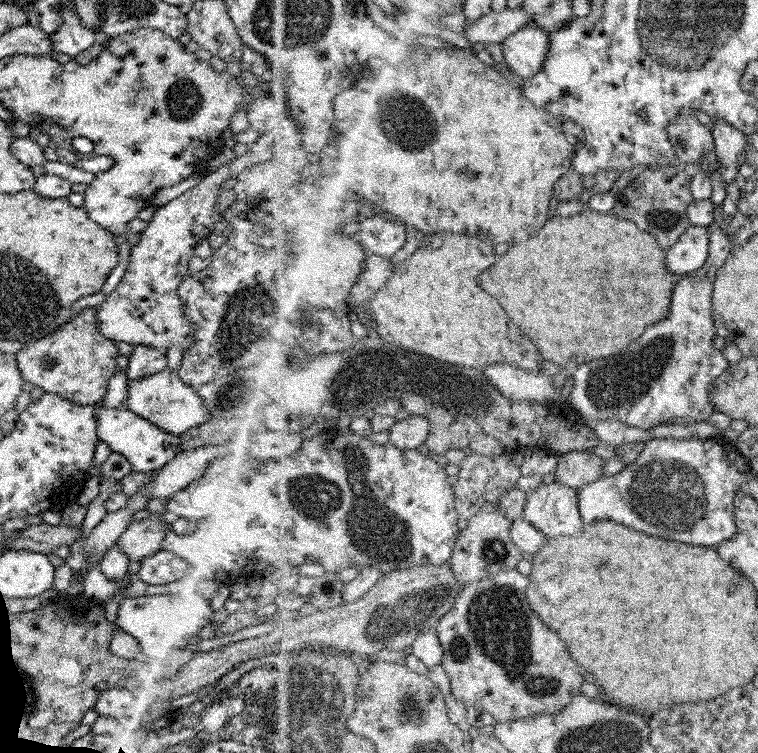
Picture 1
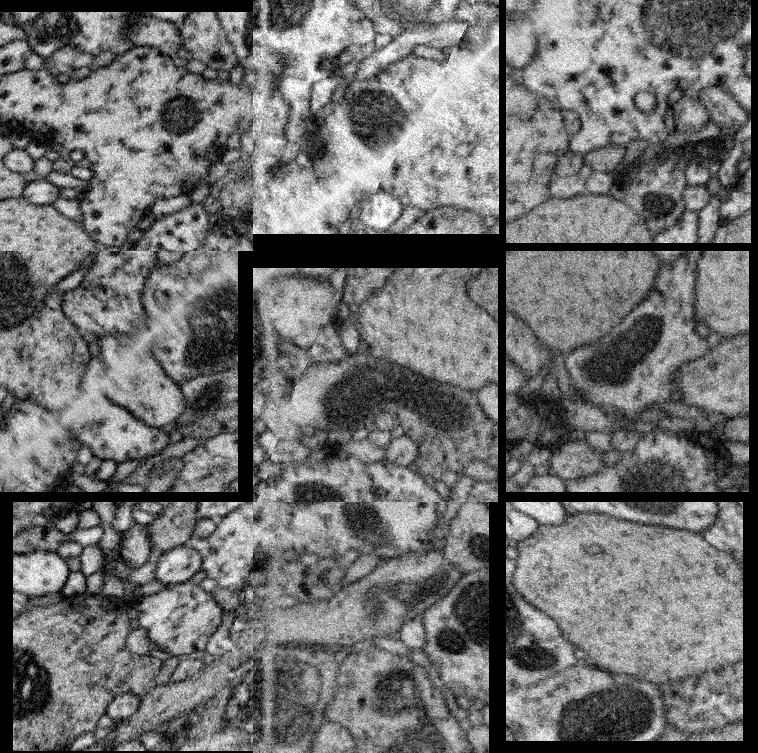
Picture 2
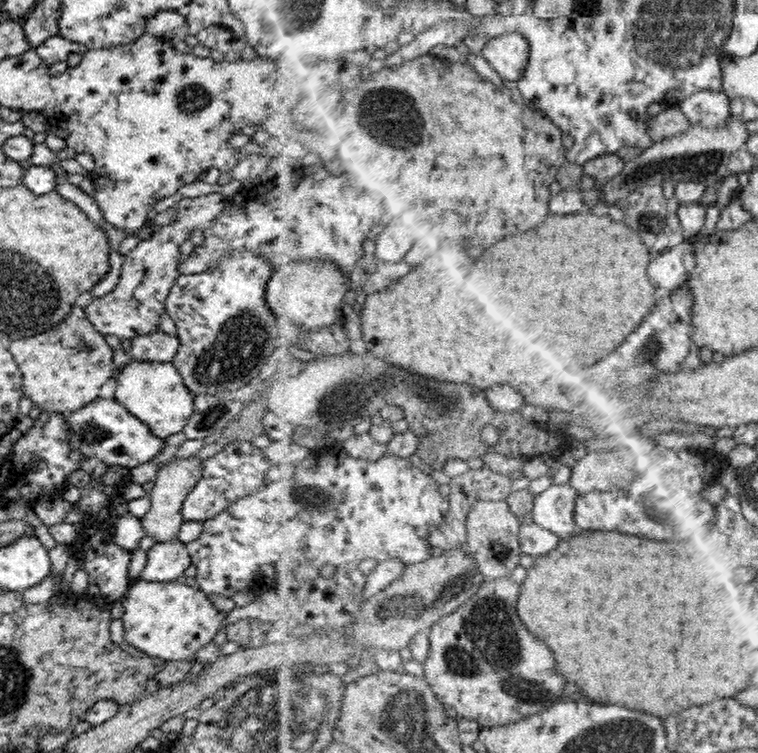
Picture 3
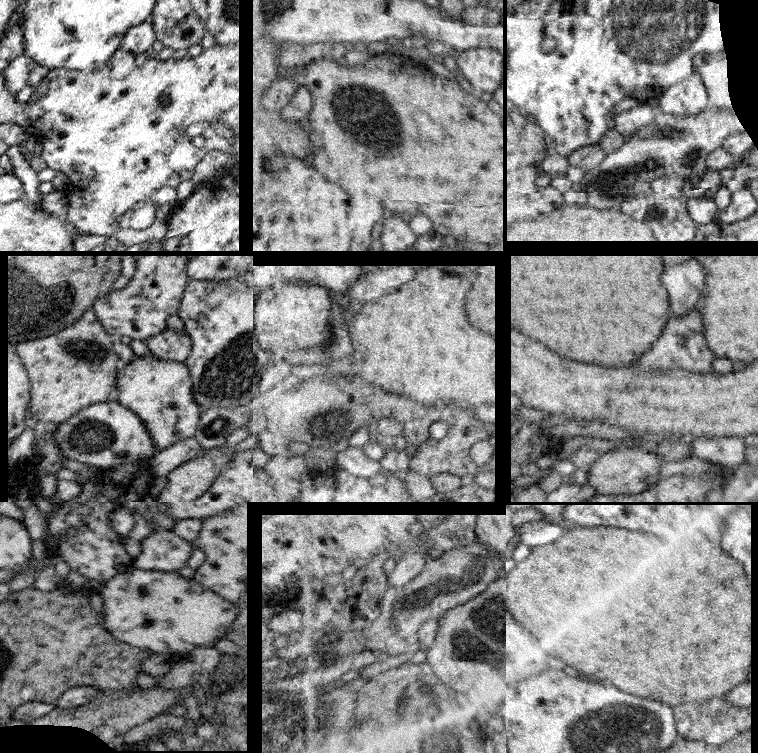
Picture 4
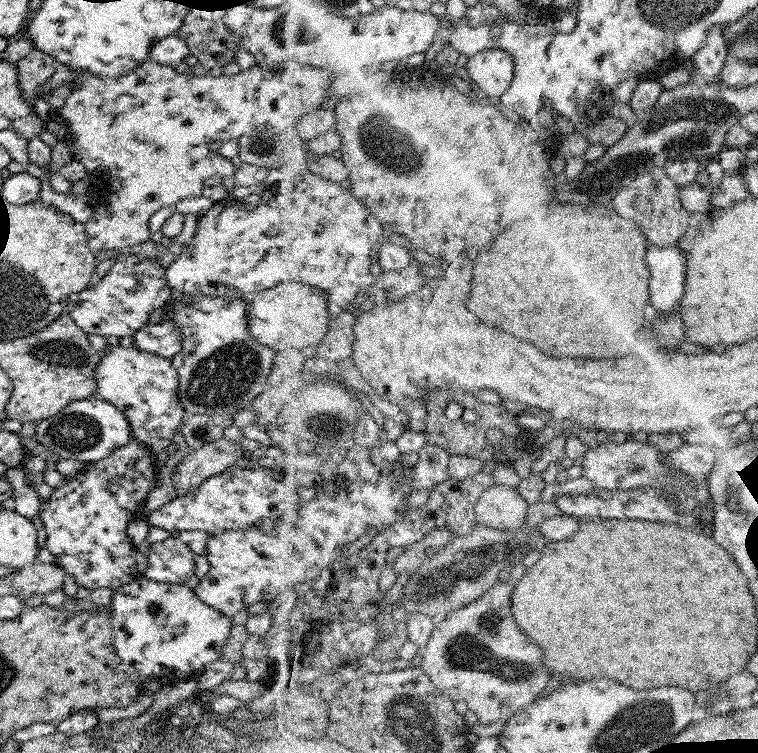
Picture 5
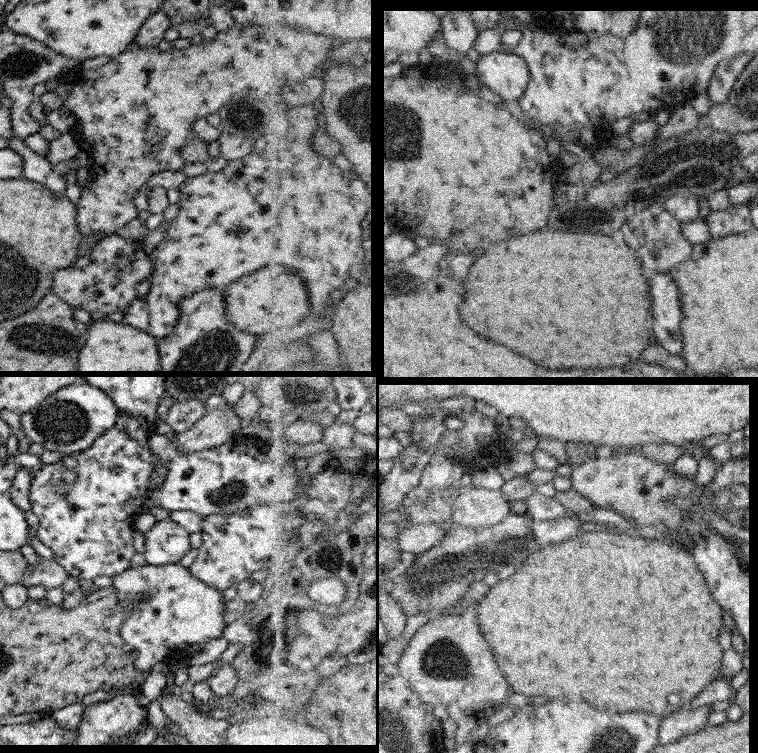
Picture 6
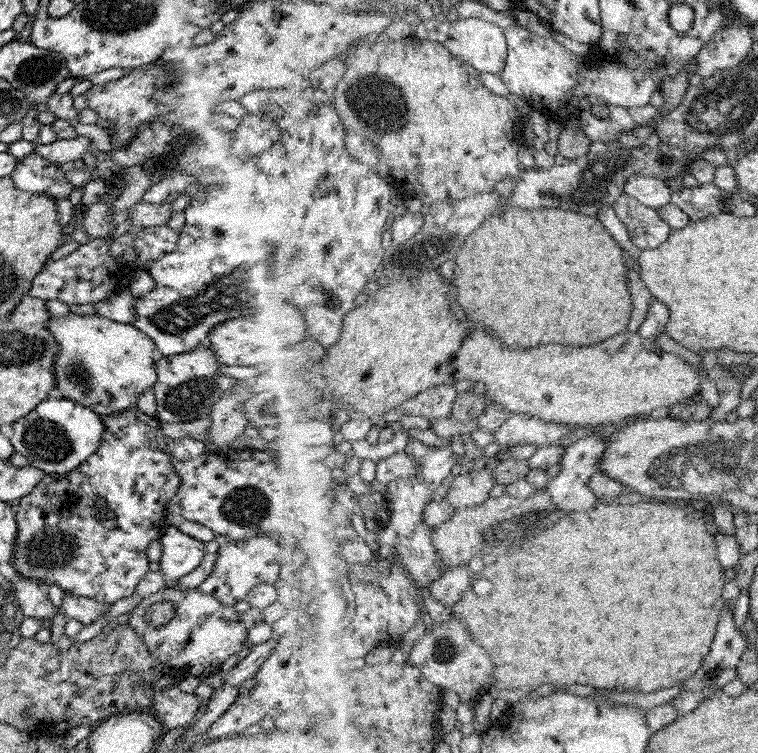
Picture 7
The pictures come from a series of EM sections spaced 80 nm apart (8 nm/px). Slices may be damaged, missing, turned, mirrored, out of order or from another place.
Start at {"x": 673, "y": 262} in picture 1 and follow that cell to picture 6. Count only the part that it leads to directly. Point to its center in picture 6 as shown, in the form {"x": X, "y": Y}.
{"x": 668, "y": 311}

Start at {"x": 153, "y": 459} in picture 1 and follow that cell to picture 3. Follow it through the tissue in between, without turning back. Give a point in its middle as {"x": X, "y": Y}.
{"x": 104, "y": 430}

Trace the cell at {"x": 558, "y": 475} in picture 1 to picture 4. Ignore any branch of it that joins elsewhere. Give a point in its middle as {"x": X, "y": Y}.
{"x": 623, "y": 472}

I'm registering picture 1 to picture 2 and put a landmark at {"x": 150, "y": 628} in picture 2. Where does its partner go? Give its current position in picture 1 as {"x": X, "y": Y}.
{"x": 133, "y": 629}

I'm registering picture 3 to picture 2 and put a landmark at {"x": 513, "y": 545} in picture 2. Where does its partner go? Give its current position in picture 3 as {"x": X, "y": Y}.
{"x": 526, "y": 566}

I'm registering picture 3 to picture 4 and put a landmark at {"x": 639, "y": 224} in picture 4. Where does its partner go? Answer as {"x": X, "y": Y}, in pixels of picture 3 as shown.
{"x": 627, "y": 232}

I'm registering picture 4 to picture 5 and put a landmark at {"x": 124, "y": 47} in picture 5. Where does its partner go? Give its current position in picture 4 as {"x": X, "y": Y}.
{"x": 97, "y": 48}

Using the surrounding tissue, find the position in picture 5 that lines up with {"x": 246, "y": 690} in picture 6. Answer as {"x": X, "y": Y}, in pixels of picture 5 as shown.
{"x": 249, "y": 720}

